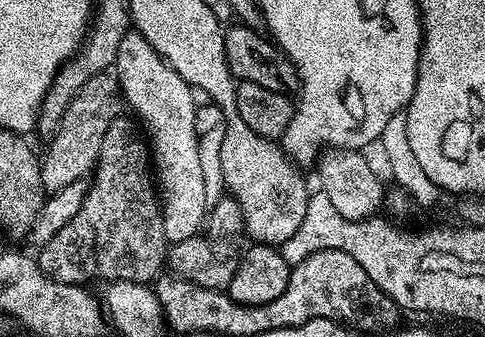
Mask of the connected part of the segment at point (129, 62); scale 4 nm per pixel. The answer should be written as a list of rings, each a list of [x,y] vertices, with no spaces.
[[[131,31],[120,43],[116,76],[122,87],[125,104],[135,109],[133,112],[137,120],[144,126],[152,142],[167,242],[199,236],[201,229],[198,228],[201,225],[203,228],[208,210],[205,207],[204,176],[200,169],[199,136],[194,130],[195,94],[186,81],[176,75],[174,68],[155,51],[149,39],[140,36],[137,31]]]

